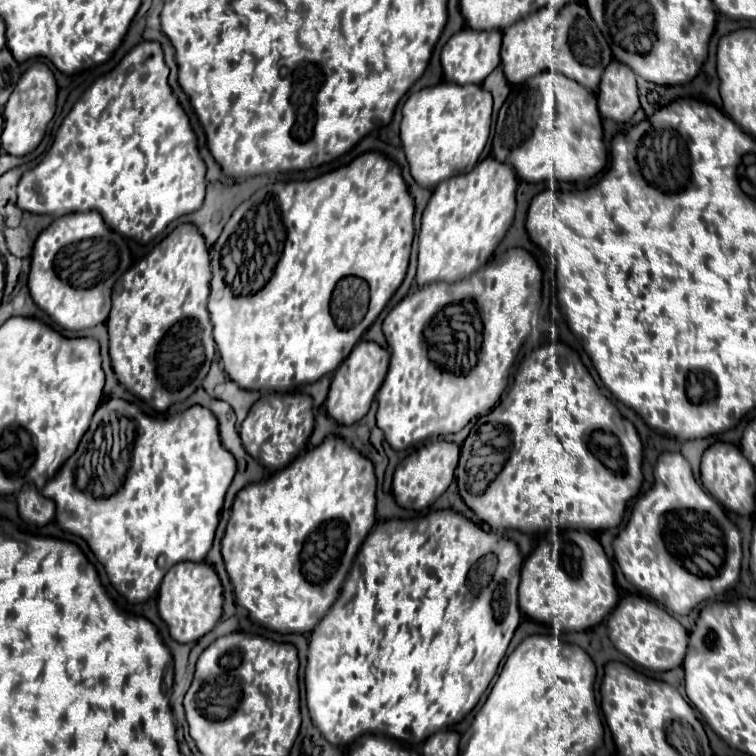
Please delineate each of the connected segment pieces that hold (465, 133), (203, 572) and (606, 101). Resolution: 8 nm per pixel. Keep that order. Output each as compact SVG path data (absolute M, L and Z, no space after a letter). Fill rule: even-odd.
M440 82L436 86L428 86L410 94L410 98L402 106L400 140L414 180L424 188L436 188L438 182L474 168L490 134L490 116L492 116L492 94L476 84L460 86L452 82ZM466 96L472 96L468 104L464 102Z
M178 562L174 564L158 590L158 612L168 624L170 636L176 642L196 642L210 632L222 616L222 584L214 568L206 562Z
M612 60L598 84L598 110L602 118L628 122L640 108L636 92L636 74L630 66Z

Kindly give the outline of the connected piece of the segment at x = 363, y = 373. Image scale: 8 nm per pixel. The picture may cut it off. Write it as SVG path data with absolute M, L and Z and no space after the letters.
M372 340L358 342L354 346L354 350L348 354L348 358L334 372L328 400L326 400L326 412L340 424L358 422L368 412L368 408L386 376L388 364L390 364L390 352L386 348L382 348L380 344L376 344Z

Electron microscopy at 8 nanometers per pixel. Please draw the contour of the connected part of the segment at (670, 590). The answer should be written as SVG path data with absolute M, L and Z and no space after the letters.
M662 452L654 464L654 484L636 498L628 524L612 542L614 556L630 584L674 614L688 614L700 602L732 588L740 578L742 538L724 508L694 480L688 460L680 452Z

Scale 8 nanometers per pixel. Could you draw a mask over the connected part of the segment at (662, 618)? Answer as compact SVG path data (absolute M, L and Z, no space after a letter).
M624 594L618 602L618 606L610 612L606 618L606 628L612 644L630 656L636 664L654 670L654 672L664 672L672 670L682 664L684 654L686 654L686 642L688 642L688 632L686 628L664 608L660 608L656 602L638 596L638 594Z

